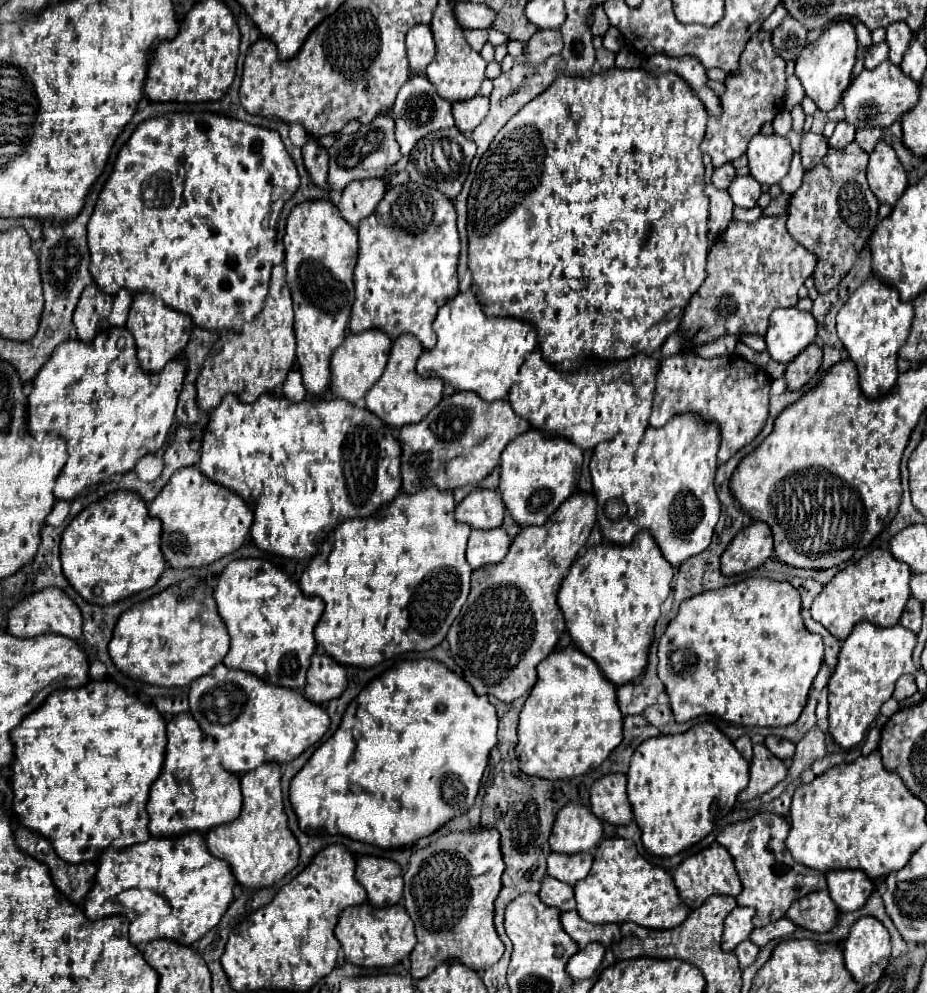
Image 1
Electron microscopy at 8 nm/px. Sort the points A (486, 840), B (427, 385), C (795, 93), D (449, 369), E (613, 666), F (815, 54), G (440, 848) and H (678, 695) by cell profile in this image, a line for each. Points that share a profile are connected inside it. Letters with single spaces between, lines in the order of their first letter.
A G
B
C
D
E
F
H

